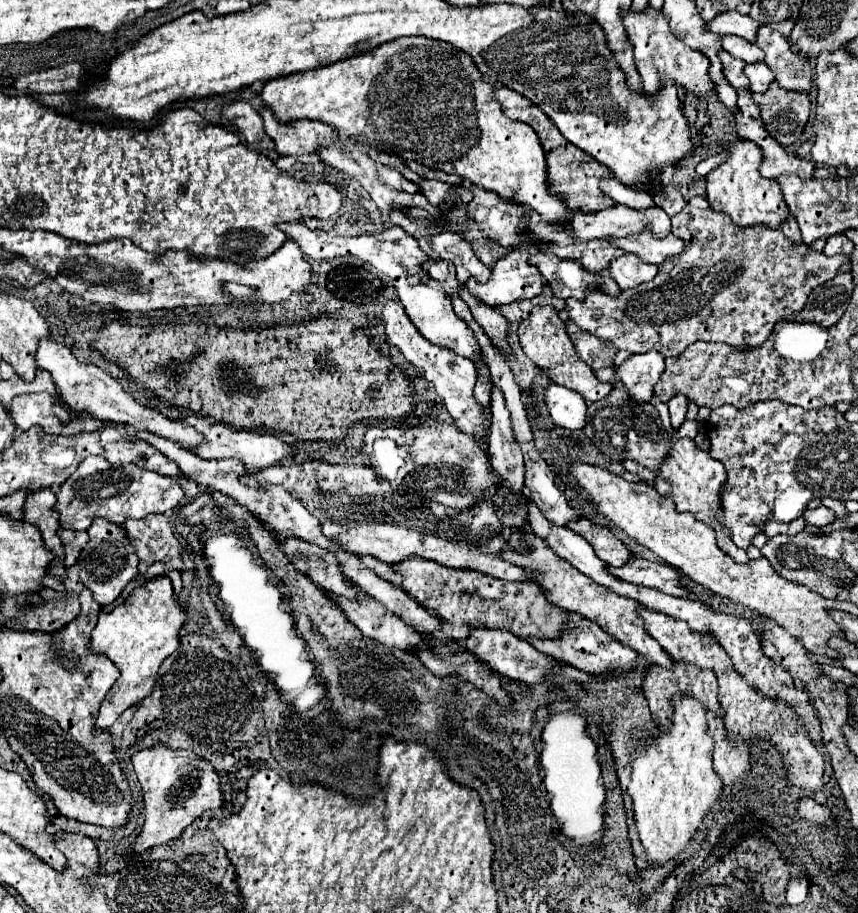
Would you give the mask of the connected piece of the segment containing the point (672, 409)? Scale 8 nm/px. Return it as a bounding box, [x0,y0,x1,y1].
[667,395,689,427]

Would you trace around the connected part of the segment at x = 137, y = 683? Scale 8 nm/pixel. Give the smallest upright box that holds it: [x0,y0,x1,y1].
[91,575,187,729]

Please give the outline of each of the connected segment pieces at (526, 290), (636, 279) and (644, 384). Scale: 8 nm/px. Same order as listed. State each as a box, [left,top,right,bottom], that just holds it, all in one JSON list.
[[467,245,543,307],[609,253,659,289],[617,349,665,401]]

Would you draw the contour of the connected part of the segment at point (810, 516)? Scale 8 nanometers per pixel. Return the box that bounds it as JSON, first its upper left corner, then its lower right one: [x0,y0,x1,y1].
[803,505,835,527]

